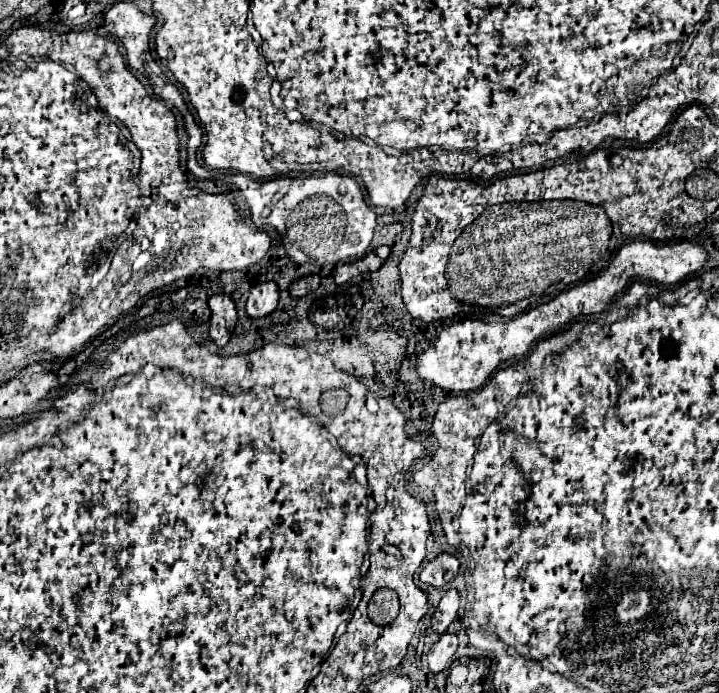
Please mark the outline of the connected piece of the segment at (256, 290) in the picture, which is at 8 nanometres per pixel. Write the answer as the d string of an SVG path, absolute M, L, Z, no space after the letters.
M274 282L253 285L246 302L246 312L250 318L262 318L274 312L278 304L278 286Z

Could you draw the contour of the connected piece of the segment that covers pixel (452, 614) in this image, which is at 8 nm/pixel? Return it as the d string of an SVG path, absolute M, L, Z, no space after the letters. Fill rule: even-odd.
M450 588L444 592L434 616L432 616L432 630L442 634L446 632L448 624L456 618L456 612L458 612L458 606L460 606L460 596L458 596L458 590Z

